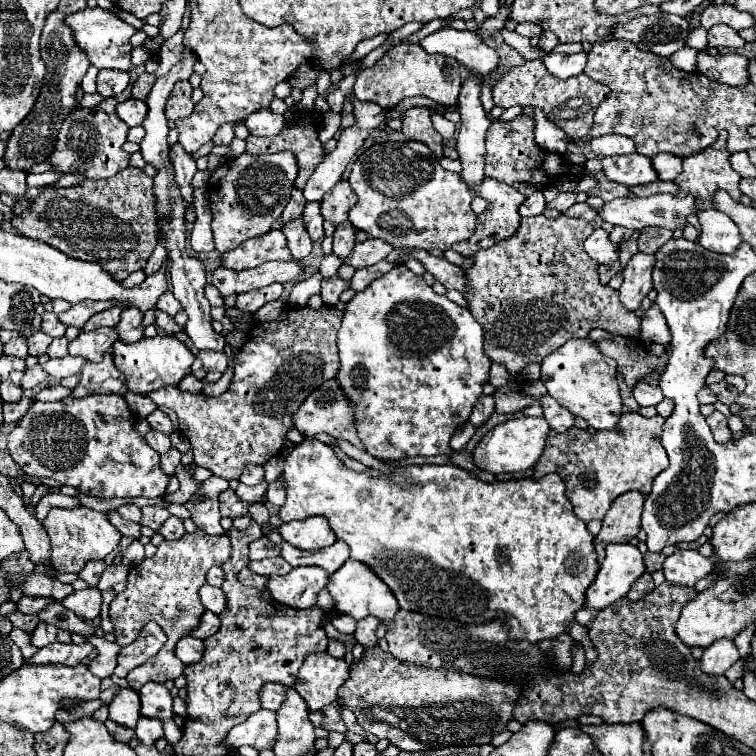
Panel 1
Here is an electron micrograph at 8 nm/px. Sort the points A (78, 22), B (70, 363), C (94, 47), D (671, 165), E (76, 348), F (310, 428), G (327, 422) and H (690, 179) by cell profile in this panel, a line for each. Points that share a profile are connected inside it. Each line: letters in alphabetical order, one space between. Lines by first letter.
A C
B
D
E
F G
H

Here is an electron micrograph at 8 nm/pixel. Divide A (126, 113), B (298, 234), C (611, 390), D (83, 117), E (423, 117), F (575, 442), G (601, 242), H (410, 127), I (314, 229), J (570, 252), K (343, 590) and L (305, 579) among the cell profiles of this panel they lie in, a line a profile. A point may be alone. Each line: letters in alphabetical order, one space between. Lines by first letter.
A
B
C
D
E H
F
G
I
J
K
L

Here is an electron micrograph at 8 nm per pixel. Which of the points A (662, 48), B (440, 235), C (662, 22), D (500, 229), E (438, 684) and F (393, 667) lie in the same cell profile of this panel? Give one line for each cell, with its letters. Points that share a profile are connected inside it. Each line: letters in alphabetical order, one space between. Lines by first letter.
A C
B
D
E F

